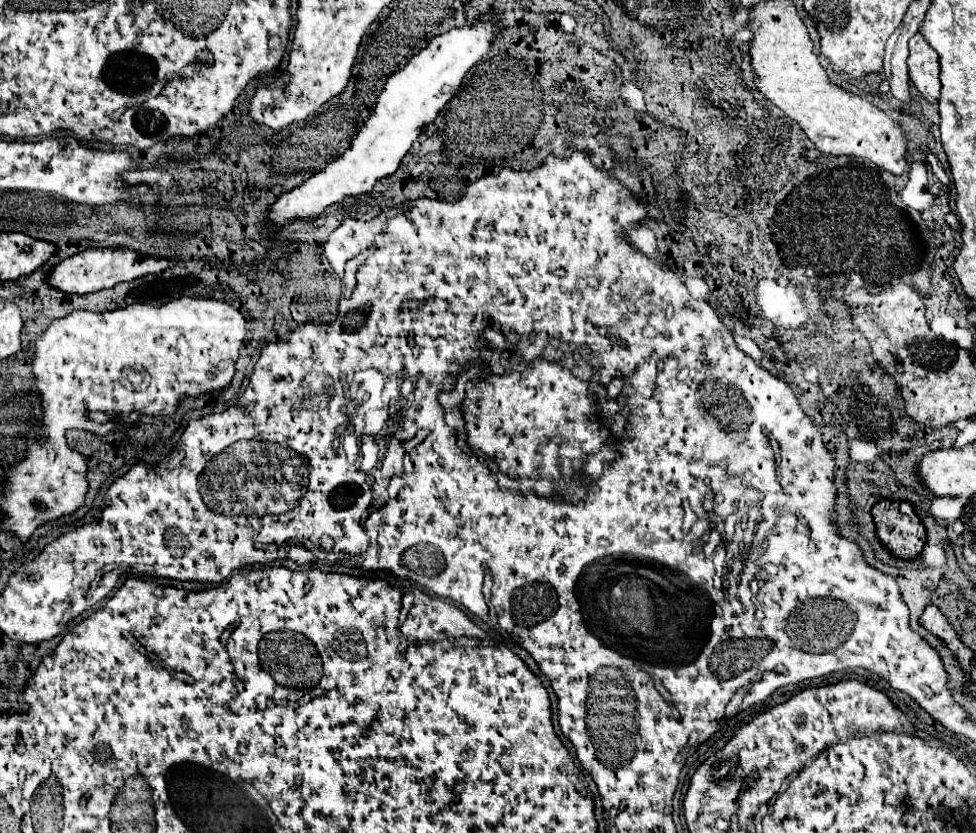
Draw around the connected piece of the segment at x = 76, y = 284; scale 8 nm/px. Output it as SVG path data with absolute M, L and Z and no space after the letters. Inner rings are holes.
M88 249L80 255L72 255L58 265L54 265L46 277L46 283L62 293L76 293L76 295L88 295L106 287L114 287L124 281L134 281L150 273L162 273L166 267L170 267L174 261L168 259L152 259L142 257L140 253L134 253L130 249Z

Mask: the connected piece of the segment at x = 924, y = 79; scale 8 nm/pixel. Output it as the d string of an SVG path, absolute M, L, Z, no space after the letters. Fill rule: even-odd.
M922 35L910 39L910 57L908 57L908 75L912 85L926 101L940 99L940 65L938 53L924 41Z

